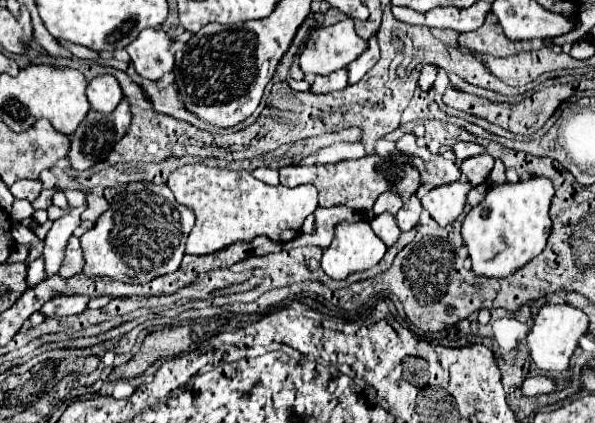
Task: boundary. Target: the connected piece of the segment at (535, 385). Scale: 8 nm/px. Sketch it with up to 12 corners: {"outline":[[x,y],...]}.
{"outline":[[547,375],[527,377],[521,383],[525,397],[557,391],[557,381]]}

